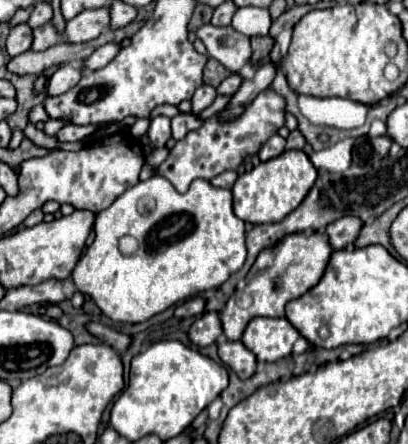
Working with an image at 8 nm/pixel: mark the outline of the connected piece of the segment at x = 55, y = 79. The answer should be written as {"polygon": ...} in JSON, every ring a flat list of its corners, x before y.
{"polygon":[[63,64,57,68,57,72,49,78,49,86,47,86,47,96,61,96,67,90,71,90,79,78,83,76,81,68,71,66,71,64]]}

